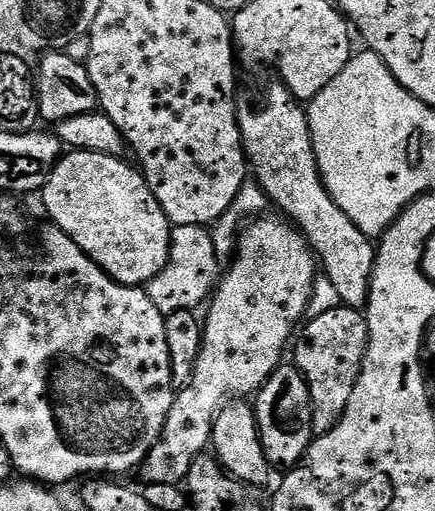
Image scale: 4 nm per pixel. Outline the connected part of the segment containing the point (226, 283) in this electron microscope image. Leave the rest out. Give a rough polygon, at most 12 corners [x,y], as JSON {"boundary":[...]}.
{"boundary":[[259,216],[210,299],[144,483],[177,486],[308,317],[316,254]]}

